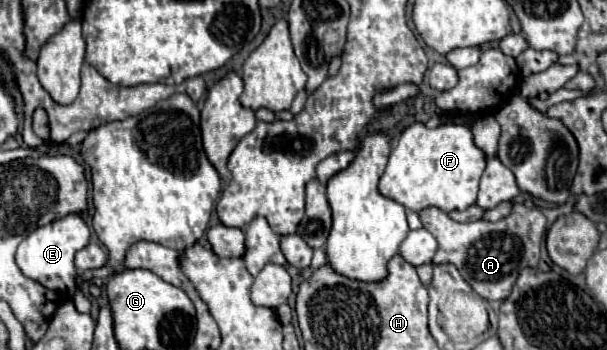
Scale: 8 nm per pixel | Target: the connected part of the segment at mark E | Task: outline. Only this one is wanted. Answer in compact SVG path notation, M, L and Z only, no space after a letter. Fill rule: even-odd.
M68 214L50 222L48 226L36 228L28 238L24 238L16 250L16 264L24 276L40 282L50 290L66 290L68 294L76 292L76 268L74 254L88 244L90 230L78 214Z

